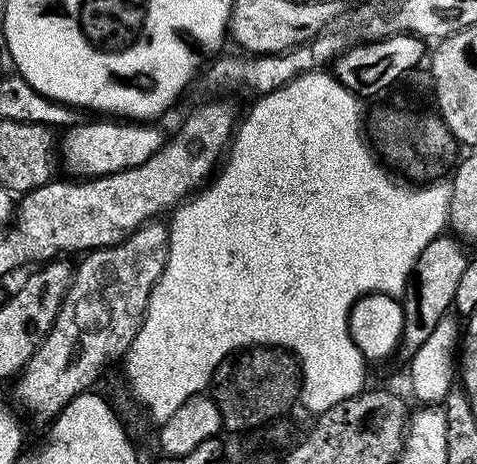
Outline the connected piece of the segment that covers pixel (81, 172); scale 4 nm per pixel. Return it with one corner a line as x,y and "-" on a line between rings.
96,118
93,124
81,122
72,127
63,129
58,136
58,156
64,159
64,168
72,178
95,178
118,174
122,170
130,170
134,166
142,166
146,158
150,158
164,145
165,133
160,133
152,122
117,122
112,118

